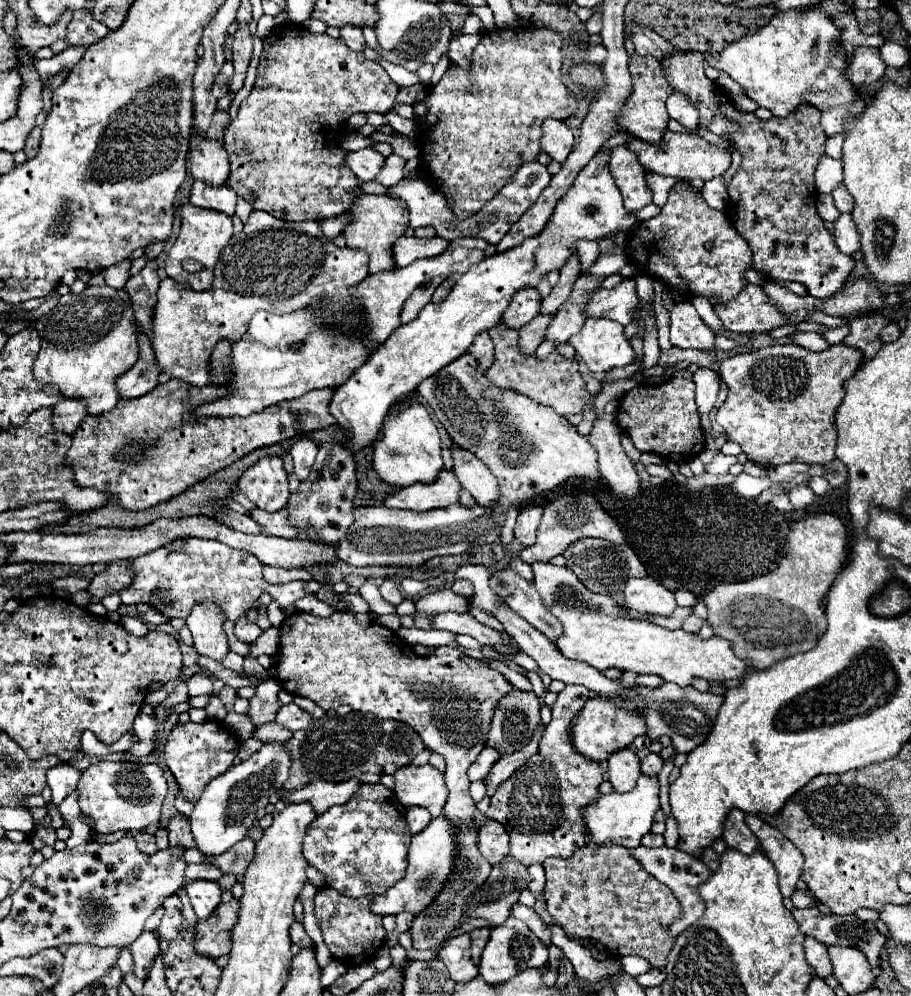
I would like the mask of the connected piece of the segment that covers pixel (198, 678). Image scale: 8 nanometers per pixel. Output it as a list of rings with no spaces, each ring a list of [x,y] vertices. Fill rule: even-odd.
[[[196,673],[188,679],[188,691],[190,691],[190,697],[212,695],[212,679],[206,673]]]

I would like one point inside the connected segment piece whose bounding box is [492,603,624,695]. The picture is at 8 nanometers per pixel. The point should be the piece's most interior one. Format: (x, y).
(550, 660)

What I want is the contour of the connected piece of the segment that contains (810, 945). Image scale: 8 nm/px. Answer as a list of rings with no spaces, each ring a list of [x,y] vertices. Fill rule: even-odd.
[[[806,939],[804,943],[804,951],[806,951],[806,959],[808,963],[814,967],[816,975],[820,979],[826,979],[828,975],[832,975],[832,963],[828,957],[828,947],[816,939]]]

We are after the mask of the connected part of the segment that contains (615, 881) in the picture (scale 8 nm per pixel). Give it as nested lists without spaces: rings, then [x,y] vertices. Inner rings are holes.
[[[584,845],[570,859],[550,857],[546,869],[546,907],[568,935],[596,939],[618,957],[640,955],[652,967],[664,967],[674,945],[668,927],[680,917],[678,899],[644,871],[630,849],[620,845]]]

